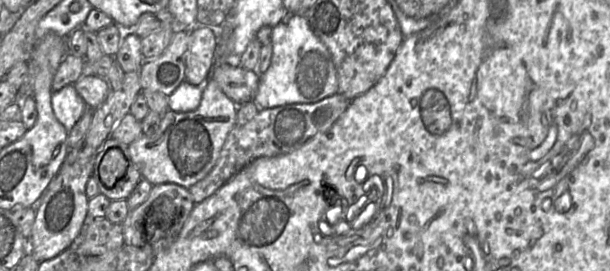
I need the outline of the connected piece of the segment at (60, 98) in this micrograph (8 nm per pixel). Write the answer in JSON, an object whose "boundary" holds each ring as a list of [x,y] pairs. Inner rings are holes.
{"boundary":[[[67,85],[52,93],[51,104],[58,121],[70,131],[87,111],[88,106],[74,85]]]}

